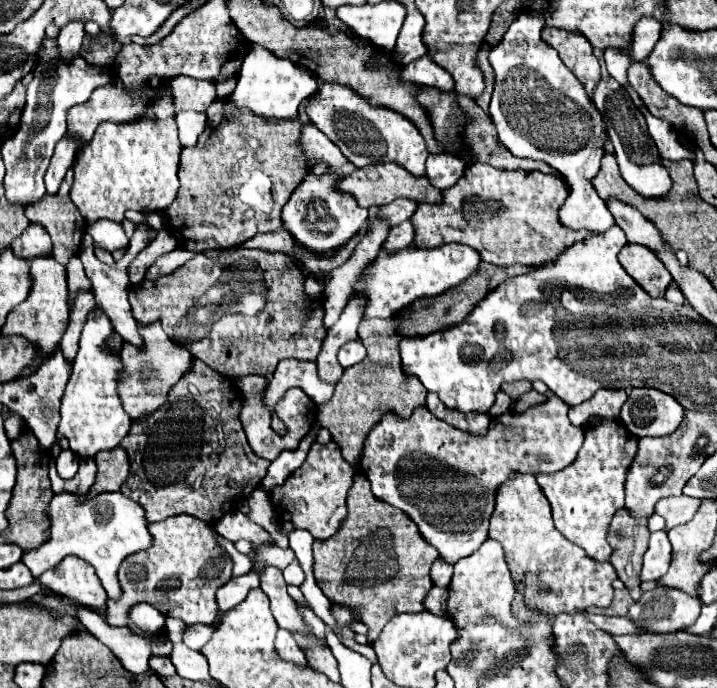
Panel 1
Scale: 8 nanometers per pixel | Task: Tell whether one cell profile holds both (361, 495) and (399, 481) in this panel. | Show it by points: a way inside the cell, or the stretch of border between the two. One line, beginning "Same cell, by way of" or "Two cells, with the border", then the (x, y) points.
Two cells, with the border (361, 472), (369, 479), (372, 495), (405, 512), (417, 525), (422, 539), (426, 543), (431, 544), (431, 546), (434, 546), (438, 551)

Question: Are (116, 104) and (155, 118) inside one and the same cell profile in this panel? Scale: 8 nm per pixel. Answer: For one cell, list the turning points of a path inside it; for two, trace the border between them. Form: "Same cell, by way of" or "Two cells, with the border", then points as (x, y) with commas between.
Two cells, with the border (82, 145), (88, 144), (93, 139), (95, 130), (103, 122), (122, 124), (123, 122), (140, 120), (148, 112), (150, 100)

